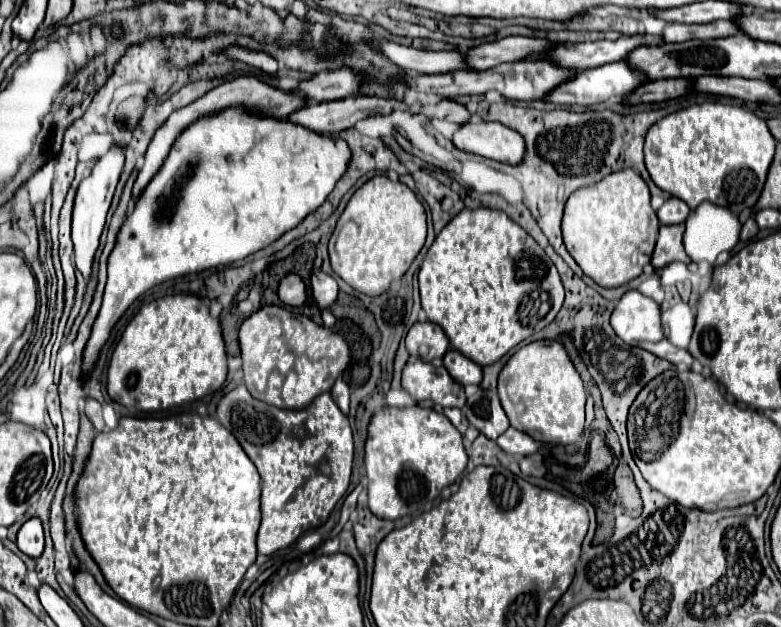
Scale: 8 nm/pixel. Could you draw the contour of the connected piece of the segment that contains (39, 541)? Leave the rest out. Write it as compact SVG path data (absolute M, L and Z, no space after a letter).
M39 518L27 520L17 534L17 548L29 558L39 558L43 554L43 526Z

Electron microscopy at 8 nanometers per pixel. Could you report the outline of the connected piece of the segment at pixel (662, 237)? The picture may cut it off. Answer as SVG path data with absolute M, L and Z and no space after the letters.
M683 224L677 226L661 226L659 228L659 240L651 258L653 268L663 268L671 262L685 262L689 264L689 256L683 248Z

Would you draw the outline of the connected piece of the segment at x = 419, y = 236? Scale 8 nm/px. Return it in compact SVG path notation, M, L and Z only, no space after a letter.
M375 176L367 180L351 196L347 208L343 210L335 226L335 232L329 240L331 268L357 292L363 292L367 296L381 296L383 292L389 290L393 280L399 280L407 272L407 268L423 248L425 236L427 236L427 220L423 204L417 200L417 196L401 182L393 182L387 176Z

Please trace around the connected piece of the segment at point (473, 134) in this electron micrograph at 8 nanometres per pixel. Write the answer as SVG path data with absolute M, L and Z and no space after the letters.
M467 122L453 134L453 146L505 164L519 164L525 154L523 138L499 122Z

